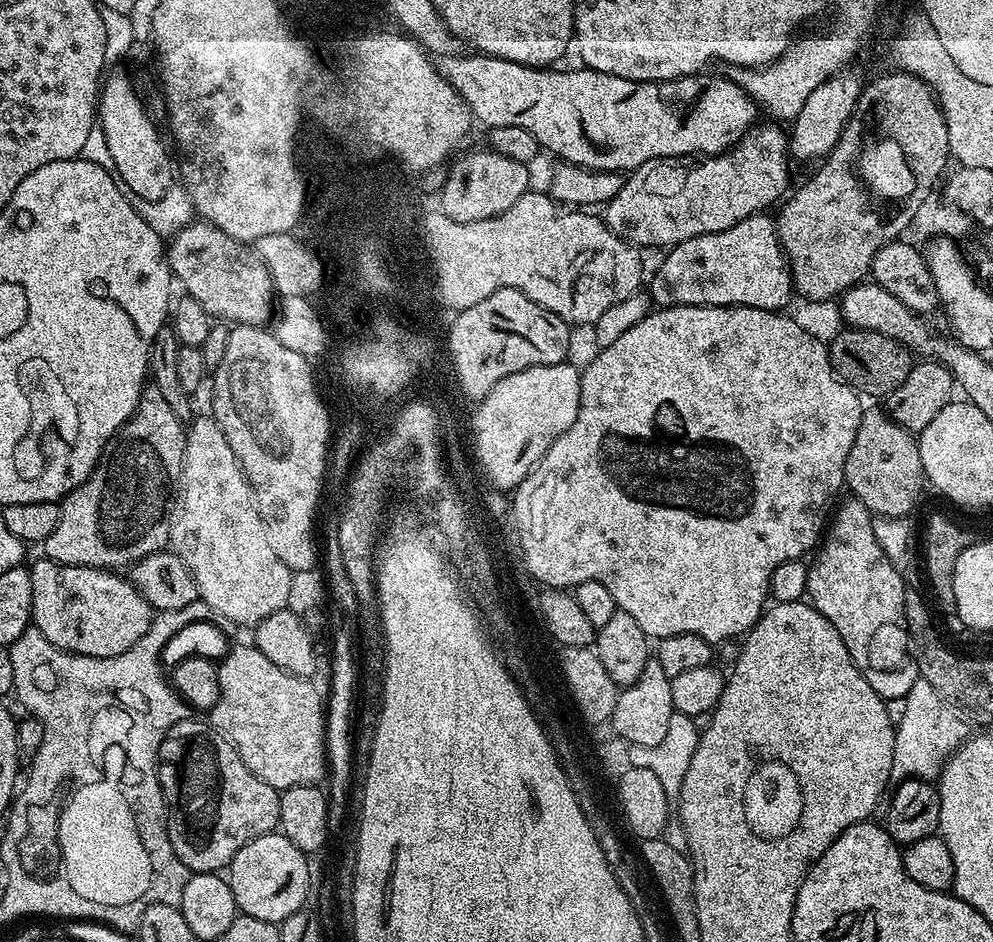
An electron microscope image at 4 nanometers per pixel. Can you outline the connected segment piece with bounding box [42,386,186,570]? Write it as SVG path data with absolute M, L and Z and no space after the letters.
M155 386L145 387L136 413L121 426L115 437L109 440L88 480L64 497L54 534L42 541L43 555L59 564L128 570L142 558L165 551L169 547L166 513L184 469L185 435L185 425L176 417L174 410L170 410L162 390Z

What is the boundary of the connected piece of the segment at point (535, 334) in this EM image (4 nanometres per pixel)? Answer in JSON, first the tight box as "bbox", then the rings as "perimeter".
{"bbox":[446,288,572,401],"perimeter":[[[513,288],[494,290],[490,298],[482,298],[482,302],[474,302],[474,306],[455,313],[451,318],[453,320],[448,328],[446,352],[454,364],[456,380],[460,384],[460,392],[465,401],[483,400],[486,394],[490,394],[494,385],[502,382],[502,378],[510,374],[518,374],[530,366],[539,364],[563,364],[569,359],[568,347],[572,344],[572,336],[568,333],[571,332],[570,325],[562,318],[558,318],[558,314],[546,311],[542,306],[538,306],[538,302],[526,298],[526,294]]]}

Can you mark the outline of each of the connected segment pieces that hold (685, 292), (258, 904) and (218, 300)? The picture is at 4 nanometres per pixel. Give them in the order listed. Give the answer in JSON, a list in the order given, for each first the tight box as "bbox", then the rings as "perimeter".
[{"bbox":[646,214,794,312],"perimeter":[[[757,214],[746,218],[742,222],[738,222],[734,226],[730,226],[721,232],[704,232],[701,236],[690,238],[681,244],[674,244],[671,248],[667,249],[664,261],[656,268],[656,273],[651,273],[650,283],[647,285],[646,292],[651,297],[651,303],[656,308],[672,308],[676,304],[682,306],[702,306],[709,304],[710,306],[750,306],[751,308],[761,308],[767,312],[780,312],[788,304],[788,299],[794,296],[794,285],[792,283],[792,269],[788,267],[788,257],[784,255],[784,248],[780,244],[780,233],[776,227],[776,221],[768,214]]]},{"bbox":[226,831,312,925],"perimeter":[[[279,831],[262,834],[230,861],[226,879],[234,894],[237,909],[250,918],[280,925],[290,914],[301,911],[308,900],[308,887],[312,884],[312,872],[308,869],[309,857],[294,842],[290,842]]]},{"bbox":[166,222,274,325],"perimeter":[[[193,222],[187,224],[180,233],[171,237],[166,248],[168,267],[171,268],[173,277],[184,287],[183,291],[196,299],[208,311],[209,316],[219,318],[224,322],[238,324],[267,325],[274,316],[274,289],[272,279],[266,266],[258,259],[255,251],[245,241],[230,238],[222,230],[215,228],[207,222]]]}]

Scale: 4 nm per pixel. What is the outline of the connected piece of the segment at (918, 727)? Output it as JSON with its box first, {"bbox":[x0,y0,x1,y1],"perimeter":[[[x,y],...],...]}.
{"bbox":[888,678,970,786],"perimeter":[[[922,678],[916,679],[903,697],[902,704],[904,708],[895,725],[894,757],[888,781],[895,786],[908,779],[937,779],[943,768],[943,761],[970,735],[970,729],[964,720],[966,718],[951,701],[938,694],[938,690]]]}

